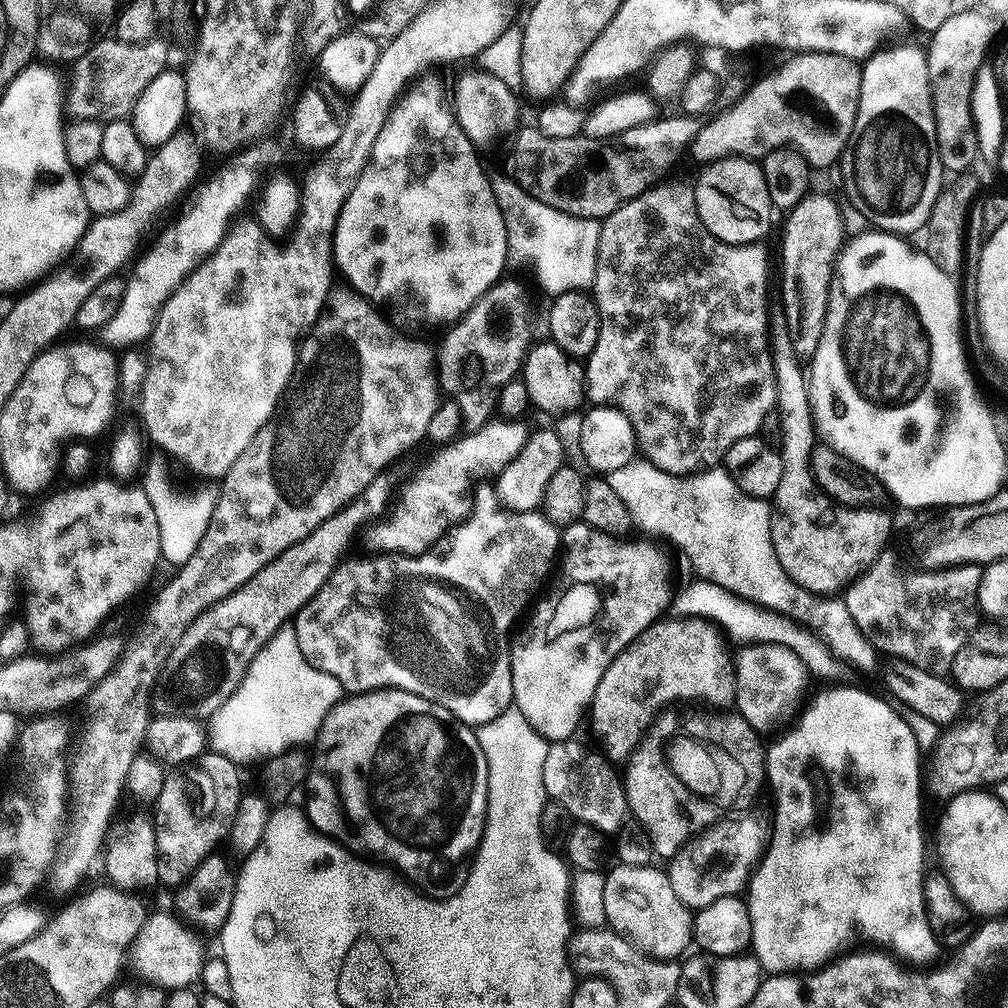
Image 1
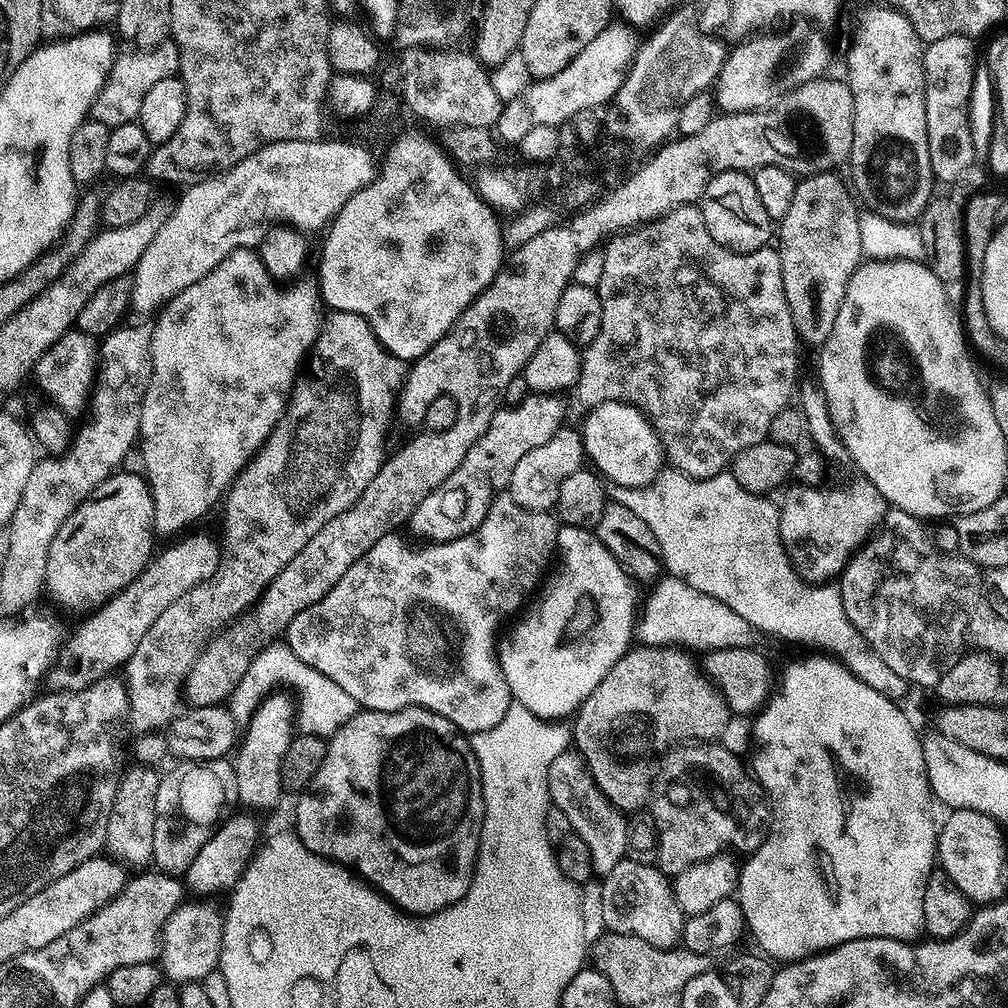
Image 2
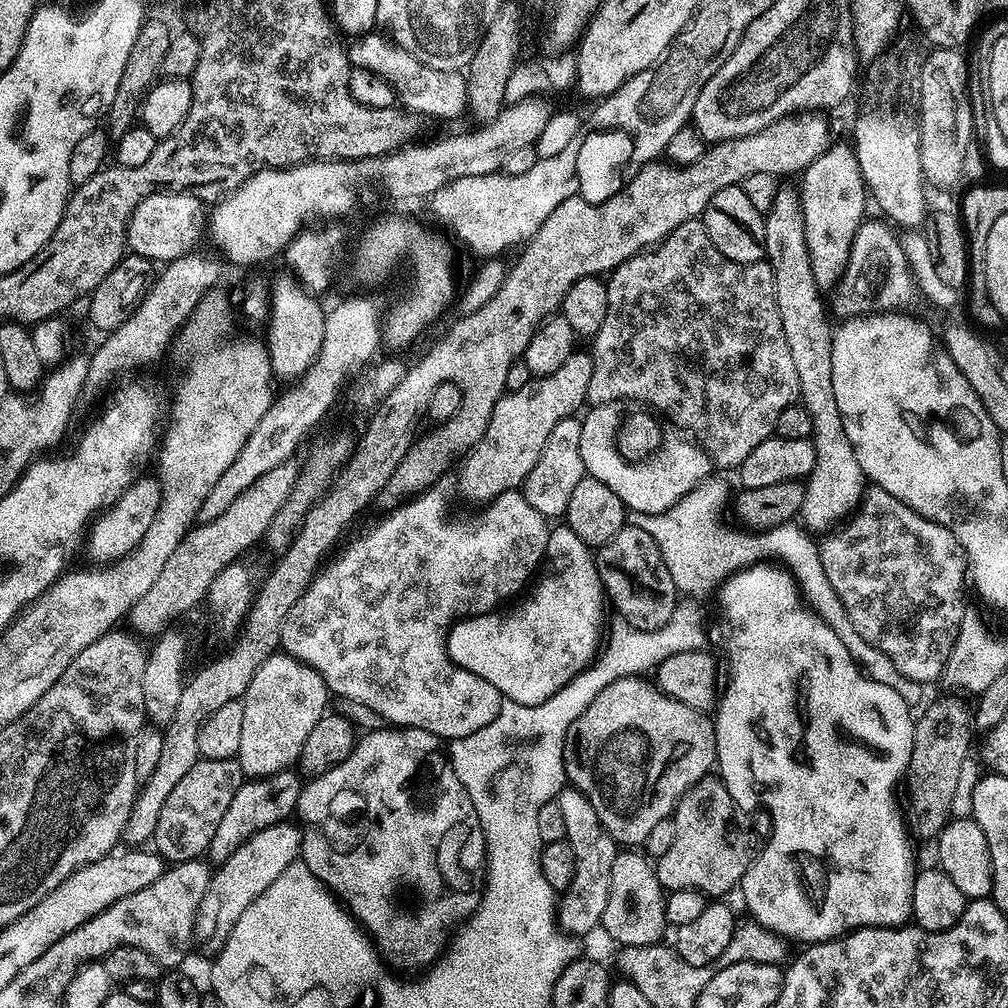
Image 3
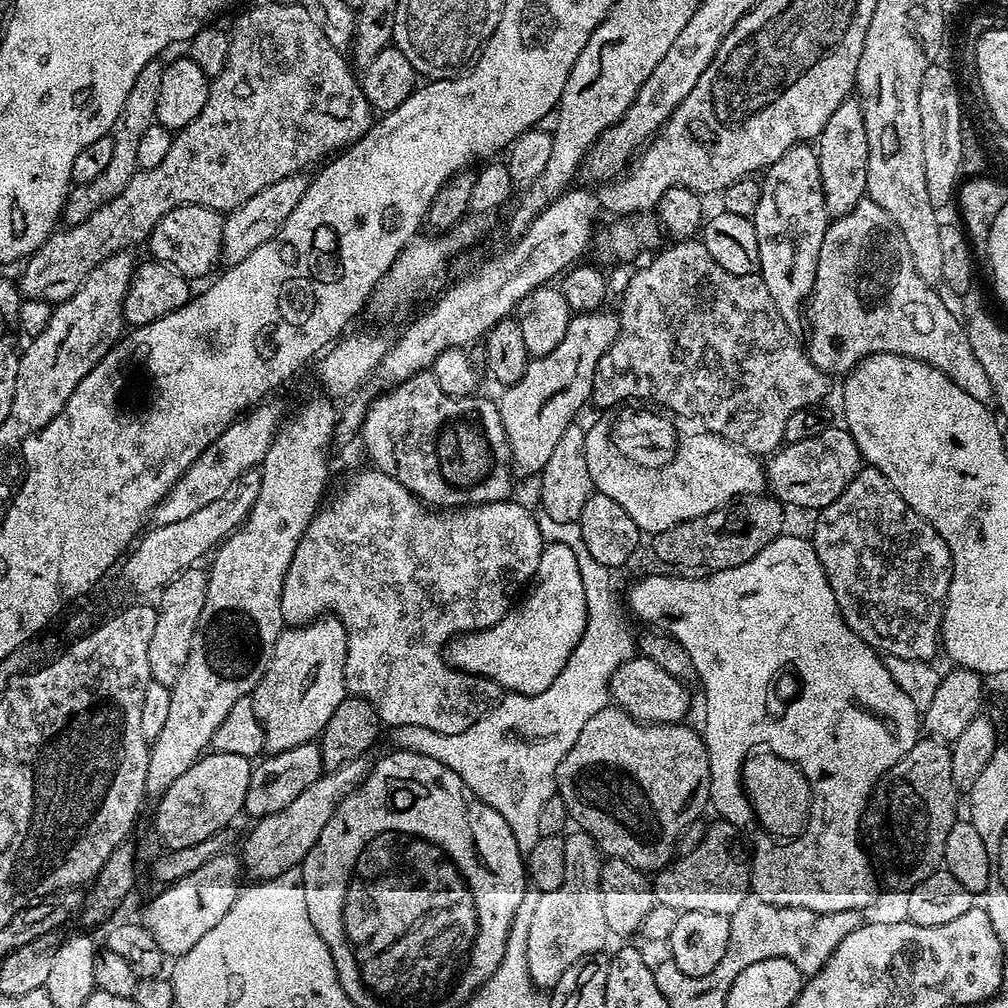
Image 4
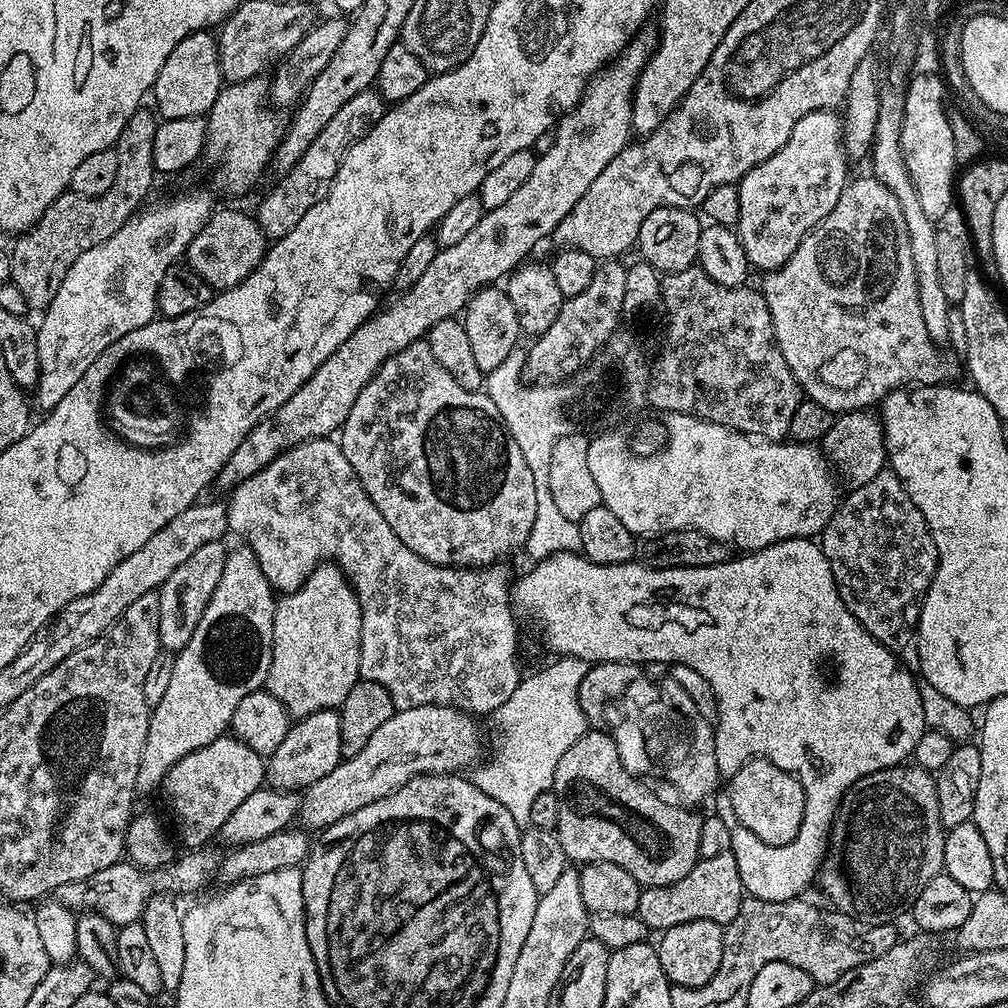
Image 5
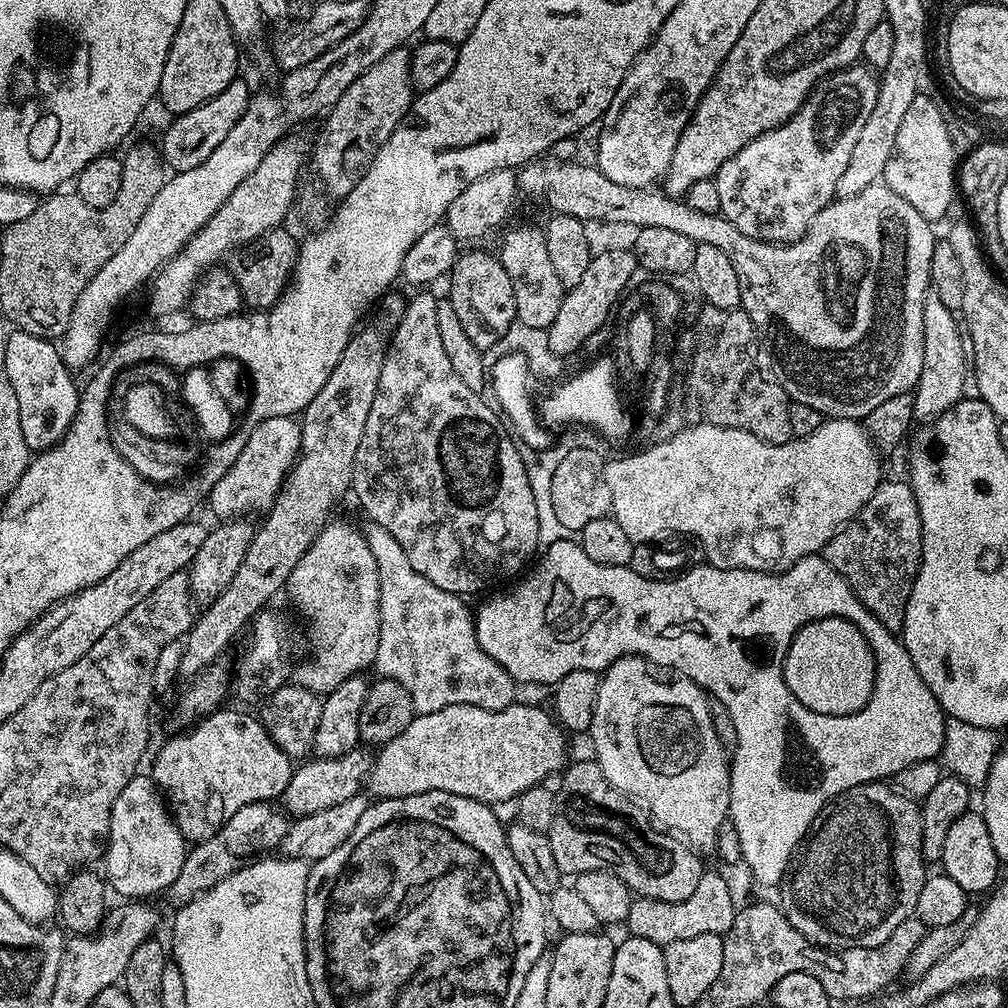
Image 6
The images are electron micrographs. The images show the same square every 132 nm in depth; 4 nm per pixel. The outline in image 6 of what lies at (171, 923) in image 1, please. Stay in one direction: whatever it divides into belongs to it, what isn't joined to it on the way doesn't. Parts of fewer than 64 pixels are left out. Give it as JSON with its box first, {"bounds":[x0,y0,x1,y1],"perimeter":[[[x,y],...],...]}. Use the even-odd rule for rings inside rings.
{"bounds":[367,702,566,806],"perimeter":[[[514,702],[502,710],[482,710],[478,706],[446,706],[444,710],[434,710],[432,714],[413,715],[410,726],[406,726],[402,734],[379,745],[368,772],[367,791],[382,800],[442,790],[450,794],[462,794],[462,798],[474,798],[489,806],[515,801],[527,788],[544,784],[547,776],[555,777],[566,764],[565,733],[559,723],[547,711],[544,713],[532,704],[520,703]]]}

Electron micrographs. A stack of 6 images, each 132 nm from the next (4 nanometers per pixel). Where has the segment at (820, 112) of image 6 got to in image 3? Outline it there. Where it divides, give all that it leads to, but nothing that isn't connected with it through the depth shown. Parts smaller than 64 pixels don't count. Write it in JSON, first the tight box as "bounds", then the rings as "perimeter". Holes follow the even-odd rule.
{"bounds":[763,187,866,529],"perimeter":[[[777,187],[770,210],[763,213],[763,217],[764,255],[767,263],[771,264],[776,279],[776,301],[781,304],[780,317],[786,342],[790,346],[790,355],[794,357],[794,366],[798,370],[802,403],[806,410],[810,410],[814,422],[810,439],[816,450],[816,462],[811,475],[806,478],[799,519],[805,529],[827,529],[856,511],[856,506],[864,495],[866,477],[862,466],[858,466],[858,458],[854,454],[854,446],[850,446],[850,438],[846,438],[842,414],[838,414],[838,402],[834,402],[834,328],[828,325],[830,316],[826,311],[825,301],[824,304],[820,301],[822,289],[814,282],[814,270],[810,266],[808,247],[804,241],[804,214],[800,209],[799,191],[795,187]]]}

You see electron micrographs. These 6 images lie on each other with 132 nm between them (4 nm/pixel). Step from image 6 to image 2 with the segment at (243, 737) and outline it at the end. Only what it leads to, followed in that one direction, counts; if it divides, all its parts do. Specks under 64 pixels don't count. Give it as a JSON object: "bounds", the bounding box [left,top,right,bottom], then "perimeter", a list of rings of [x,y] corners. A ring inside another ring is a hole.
{"bounds":[151,759,238,874],"perimeter":[[[231,759],[190,760],[177,765],[173,772],[164,772],[160,777],[154,813],[151,863],[169,874],[187,873],[190,862],[198,858],[198,850],[210,842],[217,826],[238,804],[236,770]]]}

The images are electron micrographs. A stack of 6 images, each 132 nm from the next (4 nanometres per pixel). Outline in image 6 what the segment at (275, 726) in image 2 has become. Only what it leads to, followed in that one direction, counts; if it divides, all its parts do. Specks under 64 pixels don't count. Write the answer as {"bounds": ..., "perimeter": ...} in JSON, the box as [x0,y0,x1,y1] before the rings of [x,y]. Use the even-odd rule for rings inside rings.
{"bounds":[286,520,380,694],"perimeter":[[[335,520],[325,524],[318,538],[314,538],[310,550],[306,550],[298,566],[294,566],[286,585],[289,602],[296,607],[297,614],[308,623],[308,632],[312,635],[312,657],[302,661],[297,668],[295,665],[294,682],[317,694],[334,691],[338,686],[342,686],[342,682],[346,682],[346,678],[363,673],[363,668],[367,664],[369,667],[375,661],[380,629],[378,564],[374,562],[374,554],[370,554],[370,546],[359,527],[355,528],[344,520]]]}

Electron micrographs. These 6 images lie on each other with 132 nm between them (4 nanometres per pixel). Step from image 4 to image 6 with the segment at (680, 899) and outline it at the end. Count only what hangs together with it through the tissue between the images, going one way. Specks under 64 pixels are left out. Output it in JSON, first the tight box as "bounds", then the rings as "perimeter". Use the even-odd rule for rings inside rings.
{"bounds":[626,870,738,945],"perimeter":[[[705,870],[698,878],[698,887],[694,894],[682,902],[662,902],[661,900],[633,899],[630,914],[626,921],[628,936],[646,938],[646,942],[666,945],[670,942],[682,942],[682,938],[695,938],[698,934],[718,934],[724,936],[732,929],[736,921],[738,903],[732,897],[732,888],[724,876],[712,870]]]}

